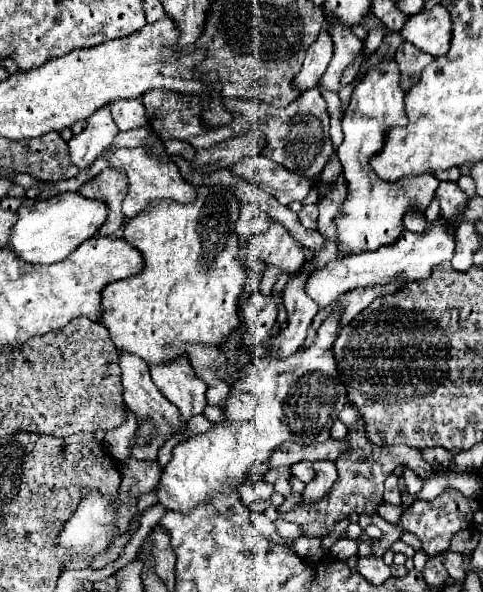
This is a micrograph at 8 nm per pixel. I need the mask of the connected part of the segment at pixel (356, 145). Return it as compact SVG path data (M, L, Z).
M393 60L383 62L377 68L371 68L365 80L361 80L353 90L351 104L343 116L345 140L337 148L337 156L343 166L343 176L349 190L345 204L341 206L337 218L333 220L337 228L339 256L353 256L361 252L379 250L381 246L391 246L405 230L403 216L411 210L423 214L435 196L439 180L433 174L385 182L373 172L369 164L373 154L381 152L381 146L385 144L385 134L393 126L405 126L407 118L403 98L405 94L399 86L399 70Z

